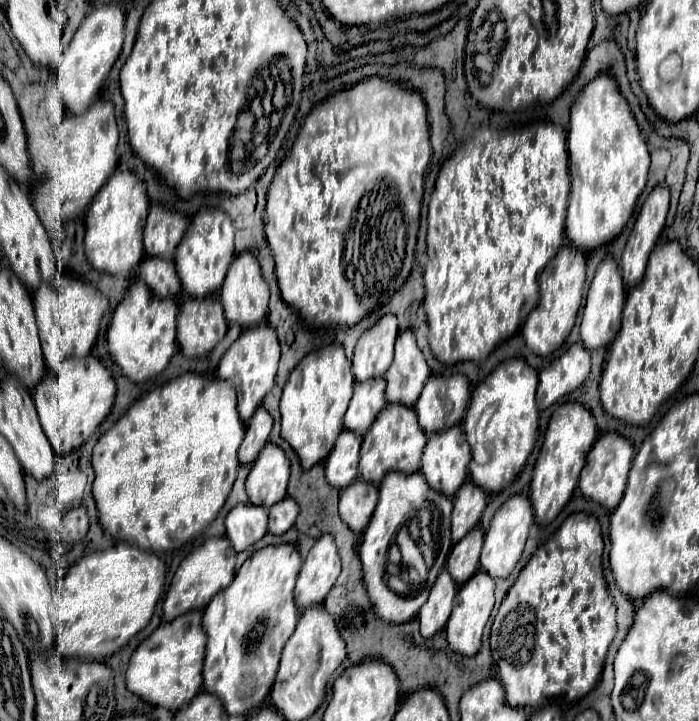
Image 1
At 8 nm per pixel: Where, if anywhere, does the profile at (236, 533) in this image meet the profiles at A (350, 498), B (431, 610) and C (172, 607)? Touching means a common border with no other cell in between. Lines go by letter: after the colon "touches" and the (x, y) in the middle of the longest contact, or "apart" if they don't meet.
A: apart
B: apart
C: touches (231, 544)

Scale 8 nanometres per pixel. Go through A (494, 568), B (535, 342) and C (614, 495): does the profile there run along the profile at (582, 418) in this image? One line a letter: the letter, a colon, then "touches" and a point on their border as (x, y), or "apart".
A: touches (531, 508)
B: apart
C: touches (585, 462)

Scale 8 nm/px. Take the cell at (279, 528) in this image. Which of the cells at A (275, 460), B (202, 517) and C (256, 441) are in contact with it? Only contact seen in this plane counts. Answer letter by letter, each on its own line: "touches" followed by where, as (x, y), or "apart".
A: touches (277, 503)
B: apart
C: apart

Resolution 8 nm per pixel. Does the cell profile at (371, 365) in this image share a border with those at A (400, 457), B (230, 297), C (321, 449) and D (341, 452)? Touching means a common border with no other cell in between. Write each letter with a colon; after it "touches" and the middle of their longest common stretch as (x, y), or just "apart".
A: apart
B: apart
C: touches (352, 372)
D: apart

